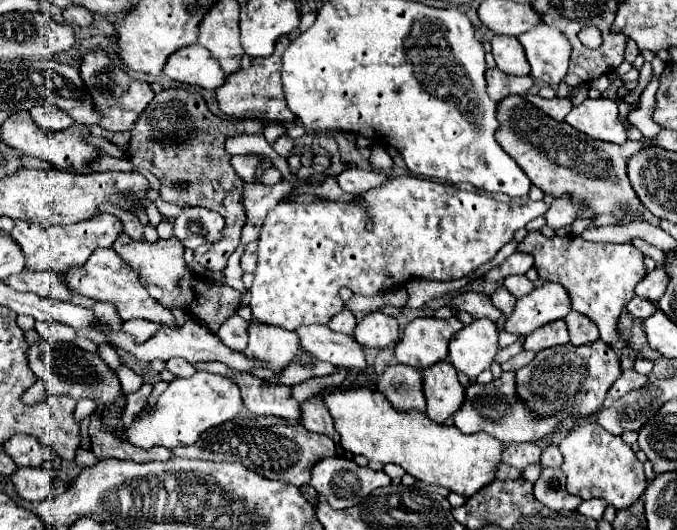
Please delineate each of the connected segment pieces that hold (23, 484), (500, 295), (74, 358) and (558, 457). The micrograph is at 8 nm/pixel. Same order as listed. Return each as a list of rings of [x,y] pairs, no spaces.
[[[20,467],[10,479],[16,487],[16,493],[30,503],[42,503],[52,495],[50,473],[44,467]]]
[[[500,285],[500,287],[490,295],[490,299],[492,299],[492,303],[494,303],[506,317],[512,313],[514,303],[516,303],[516,297],[512,297],[504,285]]]
[[[38,337],[38,341],[28,347],[28,367],[38,379],[46,381],[48,393],[66,395],[72,397],[74,401],[88,397],[108,407],[114,405],[122,393],[118,375],[102,361],[102,357],[98,353],[84,351],[74,343],[60,345],[56,341],[44,341],[44,337]]]
[[[548,445],[544,451],[542,451],[542,457],[540,457],[540,463],[544,467],[560,467],[562,465],[562,453],[556,445]]]

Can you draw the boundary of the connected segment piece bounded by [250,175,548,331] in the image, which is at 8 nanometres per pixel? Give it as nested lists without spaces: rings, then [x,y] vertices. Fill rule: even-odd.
[[[390,175],[384,185],[378,185],[376,189],[368,189],[368,193],[354,195],[354,201],[350,201],[350,203],[338,203],[338,201],[332,201],[332,199],[326,199],[326,197],[320,197],[318,201],[306,203],[306,205],[280,201],[280,205],[276,205],[268,213],[268,217],[266,217],[266,221],[262,225],[260,239],[258,239],[258,263],[256,263],[256,271],[254,271],[254,283],[250,287],[250,295],[252,295],[250,309],[252,309],[252,315],[254,315],[256,321],[270,323],[270,325],[278,325],[278,327],[284,327],[288,331],[294,331],[296,327],[308,325],[308,323],[328,325],[328,321],[336,313],[340,313],[344,309],[344,303],[342,303],[342,299],[338,295],[338,289],[340,287],[348,287],[352,293],[360,293],[360,295],[374,297],[374,295],[380,295],[384,291],[400,289],[400,287],[404,287],[412,279],[430,279],[430,281],[454,281],[454,279],[462,279],[468,273],[472,273],[474,269],[478,269],[480,265],[492,261],[494,255],[506,243],[512,241],[512,237],[514,237],[514,233],[518,229],[526,227],[532,219],[536,219],[538,215],[544,215],[546,211],[548,211],[548,207],[546,207],[544,201],[514,201],[514,203],[502,203],[502,201],[496,201],[496,199],[486,197],[486,195],[460,191],[454,185],[436,183],[436,181],[420,179],[420,177],[414,177],[414,175],[398,175],[398,177]]]

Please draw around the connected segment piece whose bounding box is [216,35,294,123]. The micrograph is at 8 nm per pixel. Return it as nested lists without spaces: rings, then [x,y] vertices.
[[[282,35],[276,41],[276,49],[270,57],[266,59],[252,59],[250,69],[240,69],[232,75],[226,77],[224,85],[220,85],[216,89],[216,99],[218,99],[218,107],[222,109],[222,113],[226,113],[228,117],[234,119],[266,119],[266,121],[280,121],[280,123],[288,123],[294,121],[292,111],[286,107],[284,101],[284,93],[282,93],[282,81],[280,81],[280,67],[282,67],[282,53],[288,47],[290,39],[286,35]]]

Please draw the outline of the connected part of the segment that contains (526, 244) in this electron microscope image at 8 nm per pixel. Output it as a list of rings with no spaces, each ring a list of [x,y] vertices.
[[[530,231],[526,239],[518,245],[518,251],[530,253],[534,257],[534,269],[538,271],[540,281],[554,281],[568,289],[572,311],[584,313],[600,329],[600,339],[610,347],[622,343],[622,355],[632,361],[642,355],[624,339],[620,333],[618,321],[624,305],[634,297],[634,287],[644,277],[644,255],[634,245],[624,243],[594,243],[586,241],[580,235],[564,237],[544,237],[540,231]]]

